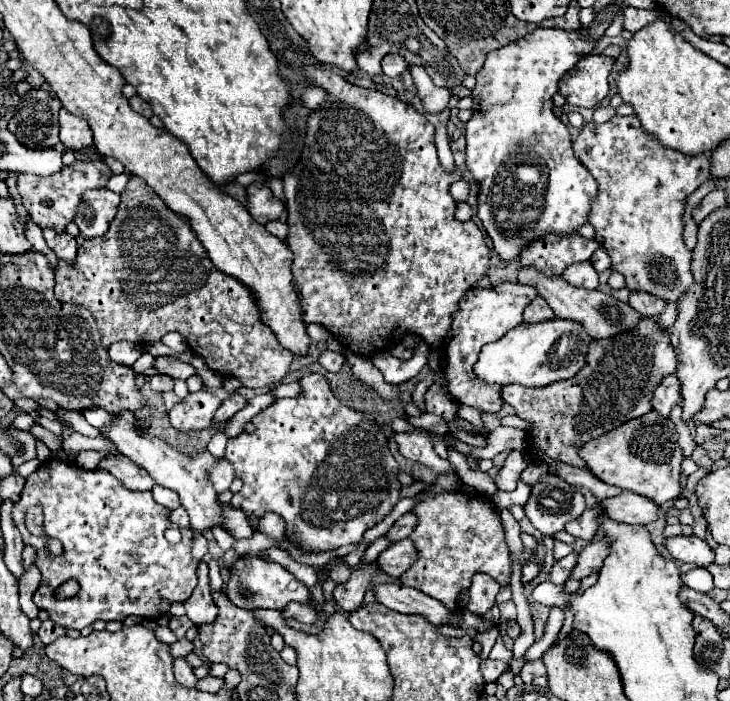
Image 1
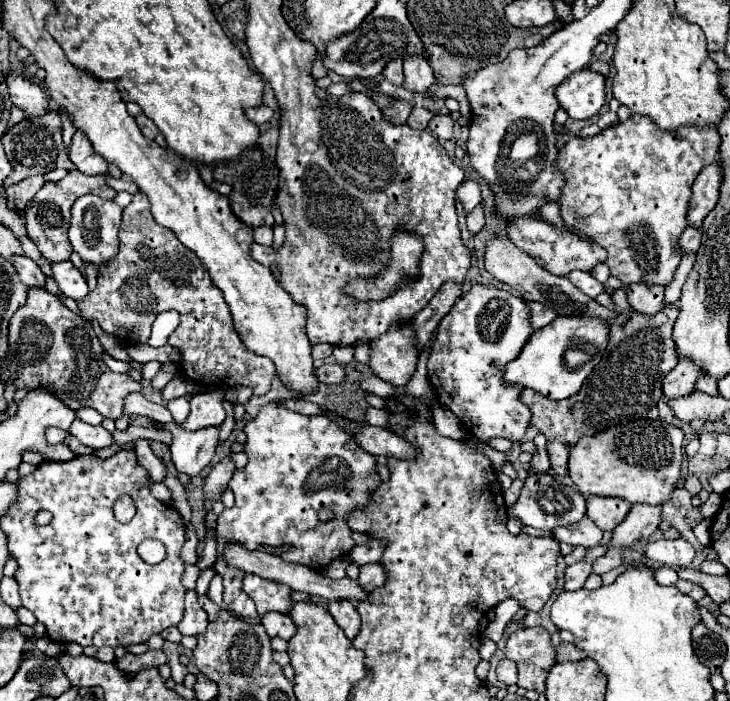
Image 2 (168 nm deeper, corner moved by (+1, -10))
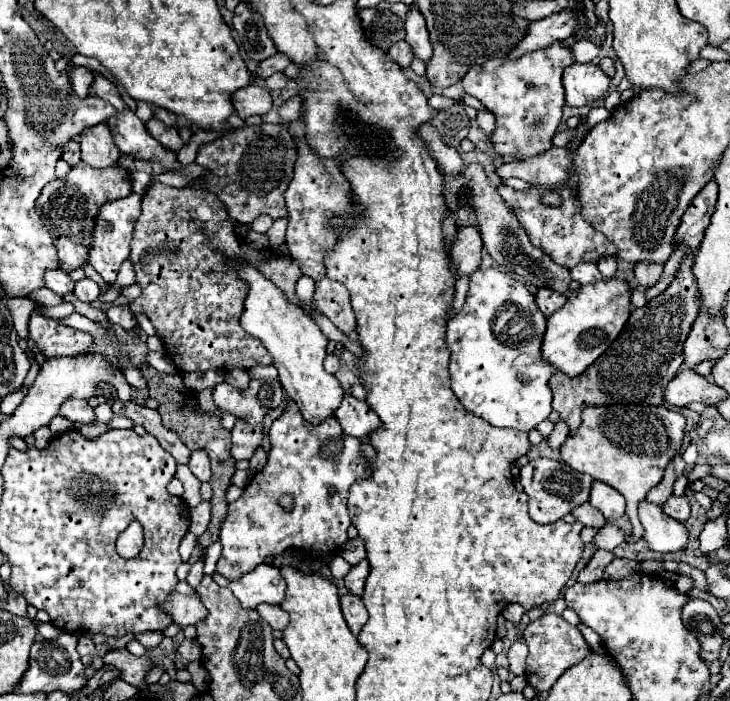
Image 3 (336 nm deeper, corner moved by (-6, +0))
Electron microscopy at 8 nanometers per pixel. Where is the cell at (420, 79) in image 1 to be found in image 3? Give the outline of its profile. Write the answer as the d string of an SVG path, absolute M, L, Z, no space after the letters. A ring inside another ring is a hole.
M412 4L408 10L408 18L406 18L406 42L412 46L414 56L420 60L428 60L432 56L432 46L428 40L428 30L426 30L426 22L424 16L420 14L418 6Z

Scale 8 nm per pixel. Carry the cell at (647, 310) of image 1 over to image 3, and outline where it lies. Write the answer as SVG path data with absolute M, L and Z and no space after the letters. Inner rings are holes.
M636 262L634 264L634 274L640 286L648 288L652 284L658 282L658 278L662 276L662 264L654 264L654 262Z

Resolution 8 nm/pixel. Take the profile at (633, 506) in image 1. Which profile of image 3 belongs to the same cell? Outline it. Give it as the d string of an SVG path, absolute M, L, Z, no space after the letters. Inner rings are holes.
M594 482L592 490L590 490L590 504L596 510L600 510L608 522L614 522L620 516L624 516L626 498L618 490L610 488L608 484Z

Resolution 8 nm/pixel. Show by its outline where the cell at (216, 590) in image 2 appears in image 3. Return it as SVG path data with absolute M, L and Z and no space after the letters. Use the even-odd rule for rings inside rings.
M260 564L256 570L242 574L238 580L228 580L218 572L212 574L218 586L226 586L234 592L242 608L256 608L258 604L280 604L284 600L286 582L280 570L270 564Z

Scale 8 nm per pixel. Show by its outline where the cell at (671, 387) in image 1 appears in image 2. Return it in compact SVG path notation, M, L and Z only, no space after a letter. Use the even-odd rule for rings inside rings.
M679 360L677 366L663 380L665 400L675 400L675 398L683 398L691 394L695 390L697 378L699 378L697 368L693 368L689 360Z

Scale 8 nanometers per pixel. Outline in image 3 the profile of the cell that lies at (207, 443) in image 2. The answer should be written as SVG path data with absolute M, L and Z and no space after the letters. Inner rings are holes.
M204 450L192 452L188 466L190 466L192 474L194 474L200 482L208 482L208 480L210 480L212 472L210 472L210 462L208 462L208 456L204 454Z

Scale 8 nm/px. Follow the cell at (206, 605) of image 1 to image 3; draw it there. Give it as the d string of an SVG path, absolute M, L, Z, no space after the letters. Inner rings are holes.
M178 582L174 586L174 590L166 598L162 610L166 614L170 614L174 624L180 628L196 624L196 622L200 622L200 618L204 618L204 614L208 614L204 610L204 604L196 598L194 588L190 588L186 582Z

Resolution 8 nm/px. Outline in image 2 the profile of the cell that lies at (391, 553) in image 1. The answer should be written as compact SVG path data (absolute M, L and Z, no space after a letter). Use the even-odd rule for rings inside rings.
M375 562L375 564L365 564L361 566L361 572L359 572L359 584L363 588L369 588L369 590L377 590L377 588L383 588L385 582L387 582L389 574L385 572L385 568Z

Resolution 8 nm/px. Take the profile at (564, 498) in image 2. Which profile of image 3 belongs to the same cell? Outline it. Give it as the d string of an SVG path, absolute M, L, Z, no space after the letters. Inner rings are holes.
M538 458L538 460L528 462L520 470L520 482L524 486L524 492L528 494L530 518L538 524L552 524L552 522L564 518L566 514L570 514L576 506L588 502L592 478L588 474L572 470L568 464L564 464L560 460Z

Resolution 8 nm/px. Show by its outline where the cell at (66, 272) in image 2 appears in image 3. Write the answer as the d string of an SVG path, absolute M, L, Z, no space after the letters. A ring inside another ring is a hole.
M84 278L84 280L80 280L80 282L76 284L74 294L76 294L76 298L82 300L82 302L92 302L92 300L98 298L100 288L98 288L98 284L92 282L90 278Z

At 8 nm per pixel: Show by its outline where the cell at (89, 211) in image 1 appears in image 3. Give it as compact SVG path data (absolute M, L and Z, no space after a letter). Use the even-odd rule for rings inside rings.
M130 194L128 198L122 198L116 202L106 202L100 208L100 214L96 218L94 242L92 242L92 250L90 250L90 264L108 284L116 282L118 268L120 268L122 260L128 258L128 254L130 254L130 240L132 240L134 222L140 216L140 202L142 202L142 196L138 196L138 194Z

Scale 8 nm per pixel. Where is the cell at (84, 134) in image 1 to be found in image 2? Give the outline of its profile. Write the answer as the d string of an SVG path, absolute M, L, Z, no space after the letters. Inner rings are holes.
M75 132L73 142L71 142L71 152L69 152L71 162L77 166L77 170L93 176L93 174L105 174L107 172L107 162L95 154L93 146L89 144L89 138L83 132Z

